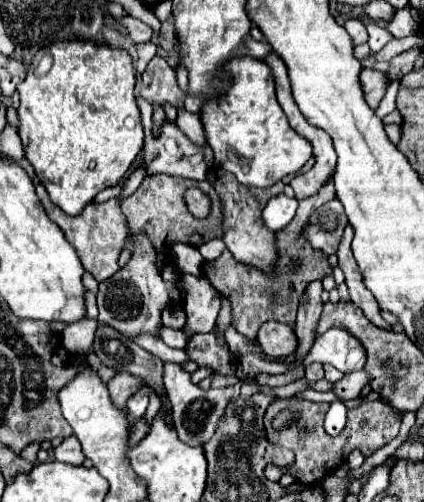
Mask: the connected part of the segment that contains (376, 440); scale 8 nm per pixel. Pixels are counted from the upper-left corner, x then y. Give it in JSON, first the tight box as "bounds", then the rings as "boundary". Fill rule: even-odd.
{"bounds":[336,401,400,457],"boundary":[[[364,401],[360,407],[348,411],[348,423],[346,429],[336,437],[336,451],[340,451],[340,457],[348,457],[350,451],[360,449],[366,457],[378,451],[386,441],[394,439],[400,431],[400,415],[380,401]]]}

